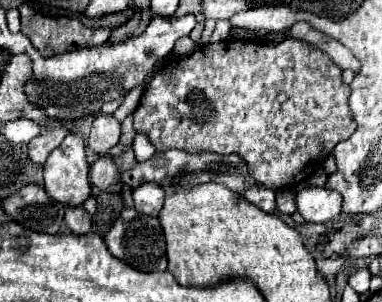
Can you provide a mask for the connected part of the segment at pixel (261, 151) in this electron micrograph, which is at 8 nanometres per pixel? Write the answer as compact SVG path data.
M284 37L280 43L276 45L266 45L266 43L258 43L258 41L246 41L246 39L226 39L226 41L218 41L218 43L208 43L202 47L196 47L196 51L192 55L186 55L182 59L176 59L174 65L160 69L148 83L142 101L138 105L138 109L134 111L134 129L138 133L148 135L148 139L152 141L152 145L156 147L156 151L168 151L168 149L180 149L180 151L212 151L212 153L220 153L220 155L228 155L228 153L238 153L246 159L246 163L252 167L254 179L258 185L264 185L268 189L284 189L284 187L296 187L298 183L302 183L306 177L310 177L314 171L318 171L322 159L326 155L332 153L332 149L348 139L354 129L356 123L350 117L348 111L348 95L350 95L350 87L342 81L342 69L338 65L334 65L322 51L318 51L314 45L302 41L302 39L294 39L294 37Z

